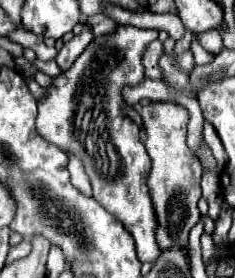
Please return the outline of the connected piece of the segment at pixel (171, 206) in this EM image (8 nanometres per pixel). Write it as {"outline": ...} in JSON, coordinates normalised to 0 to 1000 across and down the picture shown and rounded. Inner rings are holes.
{"outline":[[[643,367],[626,381],[596,374],[570,378],[566,388],[609,417],[609,453],[617,453],[617,532],[626,554],[643,561],[643,619],[634,619],[634,683],[651,691],[651,727],[668,748],[668,863],[685,899],[728,892],[728,885],[770,885],[796,892],[796,842],[804,827],[847,799],[855,770],[838,755],[838,719],[855,712],[855,583],[838,561],[804,540],[796,525],[796,439],[804,439],[804,403],[787,381],[753,367]]]}

